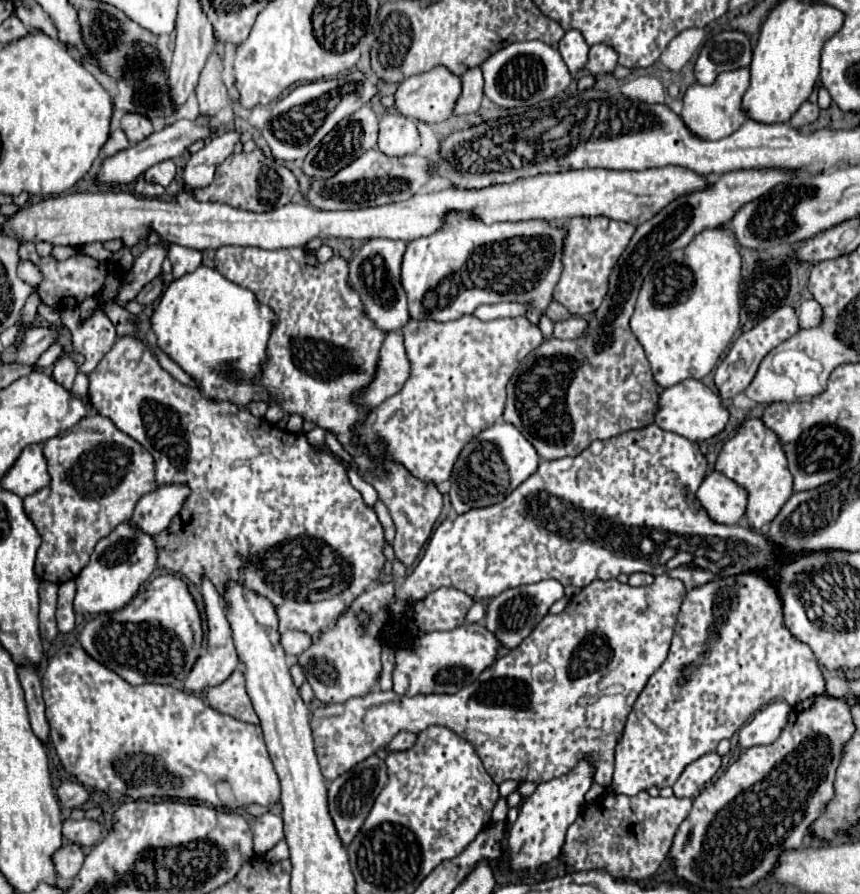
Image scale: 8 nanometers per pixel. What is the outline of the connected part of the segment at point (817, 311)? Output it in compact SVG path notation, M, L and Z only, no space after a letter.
M814 299L804 301L798 309L798 317L800 317L800 327L804 329L818 327L818 323L822 323L822 307L818 307L818 301Z

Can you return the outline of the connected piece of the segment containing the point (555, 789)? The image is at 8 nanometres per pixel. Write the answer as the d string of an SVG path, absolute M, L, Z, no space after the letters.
M580 759L578 765L570 773L558 779L540 783L538 789L530 797L524 799L520 807L520 815L508 831L510 865L514 871L520 871L520 869L534 871L540 865L546 865L560 855L568 827L582 813L582 807L586 803L584 795L594 783L594 771L596 767L588 759Z

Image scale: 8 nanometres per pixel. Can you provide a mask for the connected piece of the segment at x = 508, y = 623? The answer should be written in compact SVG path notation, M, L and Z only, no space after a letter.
M546 579L540 583L532 585L522 585L514 587L510 591L502 591L502 595L496 595L488 605L486 605L486 629L496 635L500 647L504 649L514 649L526 639L534 627L548 615L550 605L554 605L558 599L564 597L564 587L556 579Z

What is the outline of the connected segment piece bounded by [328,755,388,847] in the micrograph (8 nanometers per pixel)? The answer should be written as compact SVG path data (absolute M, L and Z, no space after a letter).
M378 755L368 757L366 761L358 763L354 769L350 769L350 771L342 773L338 779L330 781L330 785L328 785L328 809L330 809L334 827L340 835L340 839L342 839L344 847L348 847L352 843L352 839L356 837L356 833L360 831L368 811L372 809L372 803L374 803L376 795L386 785L386 781L388 781L386 763Z

